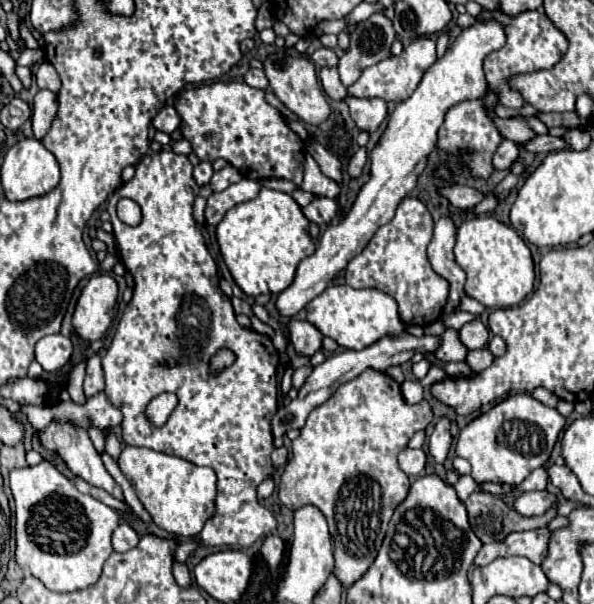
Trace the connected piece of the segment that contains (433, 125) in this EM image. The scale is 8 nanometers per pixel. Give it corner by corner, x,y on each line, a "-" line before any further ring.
476,22
472,28
462,30
454,44
446,50
444,58
436,60
424,74
416,92
398,104
390,114
388,128
380,138
380,144
370,152
370,180
360,188
350,214
336,226
328,226
320,236
316,252
304,258
296,270
294,282
278,296
276,306
280,314
298,314
312,298
324,292
330,280
346,268
350,258
354,258
374,236
374,232
394,218
400,200
414,188
416,176
424,170
428,154
436,146
436,132
444,122
444,114
450,106
464,100
484,98
488,84
482,72
482,60
502,48
506,42
504,30
498,22

